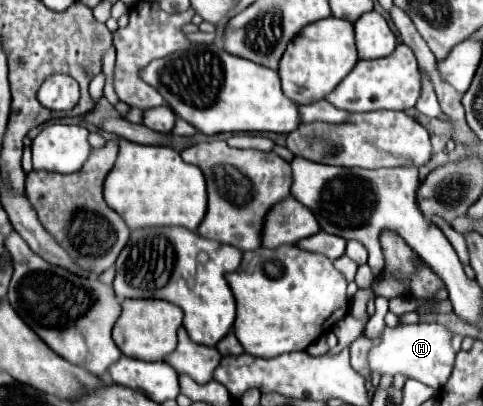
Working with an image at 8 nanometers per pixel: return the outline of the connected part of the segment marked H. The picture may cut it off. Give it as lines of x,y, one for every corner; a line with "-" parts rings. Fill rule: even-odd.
412,324
412,326
396,326
384,328
376,346
368,352
368,372
370,376
396,376
402,374
406,378
420,380
428,386
442,388
452,372
454,350
450,346
450,330
440,324

